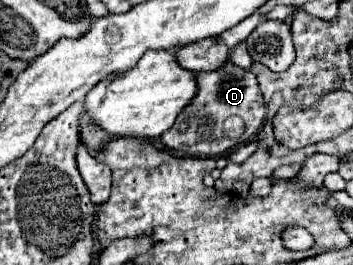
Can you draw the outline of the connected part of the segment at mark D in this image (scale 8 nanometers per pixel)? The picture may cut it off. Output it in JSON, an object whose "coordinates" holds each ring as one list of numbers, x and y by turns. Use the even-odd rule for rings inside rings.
{"coordinates":[[225,62,217,70,193,72,193,76,197,82,197,94,179,112,173,128,161,136,163,144,171,150,181,150,185,154,205,158,215,158,217,154,233,150,237,144,247,144,265,120,265,102,253,72,243,70,233,62]]}

